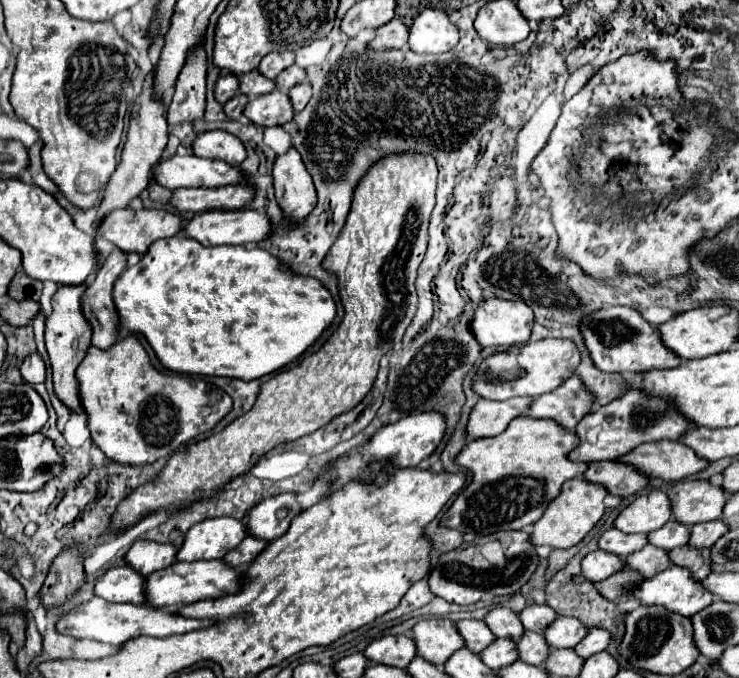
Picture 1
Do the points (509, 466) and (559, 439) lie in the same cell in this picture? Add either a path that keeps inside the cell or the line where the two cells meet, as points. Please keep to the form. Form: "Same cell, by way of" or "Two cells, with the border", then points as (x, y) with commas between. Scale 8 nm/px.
Same cell, by way of (533, 450)

